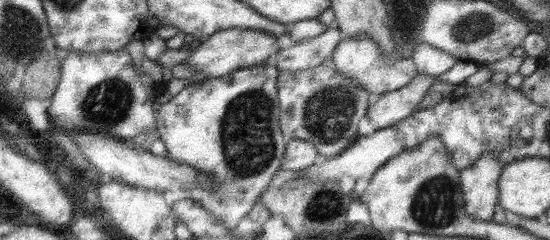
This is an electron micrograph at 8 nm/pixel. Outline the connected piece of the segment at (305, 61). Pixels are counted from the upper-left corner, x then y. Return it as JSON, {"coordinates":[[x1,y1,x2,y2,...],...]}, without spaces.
{"coordinates":[[332,24,326,32,316,38,304,39,280,49,276,68,290,73,314,69,333,55,335,46,341,40,341,32]]}

